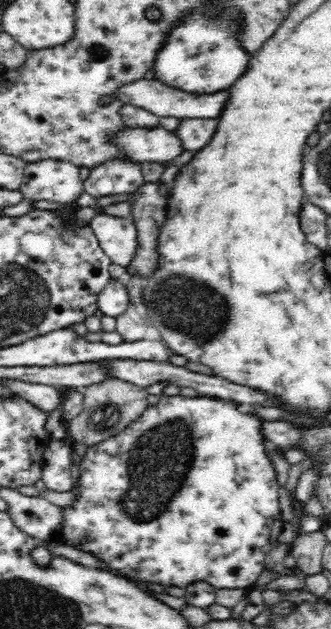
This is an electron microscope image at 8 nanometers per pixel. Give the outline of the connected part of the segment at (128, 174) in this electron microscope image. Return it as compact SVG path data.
M114 160L94 168L83 185L85 192L98 200L111 194L134 193L144 183L138 163L127 164Z

